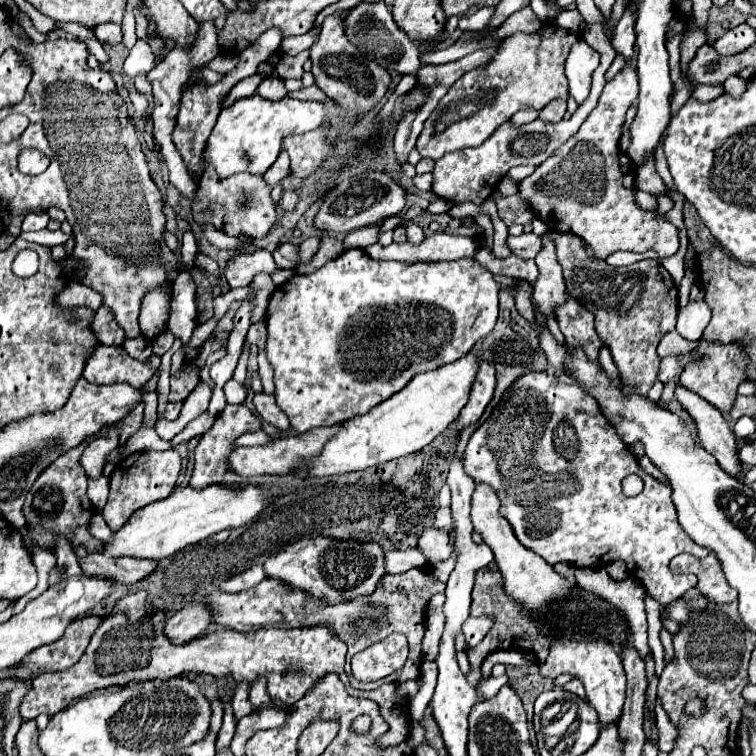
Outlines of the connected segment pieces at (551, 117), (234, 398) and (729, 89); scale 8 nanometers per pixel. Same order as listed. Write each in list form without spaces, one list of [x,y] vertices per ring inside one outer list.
[[[557,99],[557,101],[553,101],[553,103],[549,103],[547,107],[541,109],[541,119],[549,121],[549,123],[559,123],[563,119],[565,111],[567,111],[565,99]]]
[[[235,379],[227,381],[225,387],[223,387],[223,391],[225,391],[225,399],[227,399],[227,403],[241,405],[241,403],[245,401],[245,385],[243,385],[243,383],[237,383]]]
[[[733,75],[733,77],[729,77],[725,83],[723,83],[723,87],[725,87],[725,93],[729,93],[729,95],[733,95],[733,97],[741,97],[741,93],[745,91],[745,79],[739,79],[737,75]]]

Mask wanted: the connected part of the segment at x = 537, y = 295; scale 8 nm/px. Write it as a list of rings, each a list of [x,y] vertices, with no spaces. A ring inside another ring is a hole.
[[[541,235],[543,249],[535,257],[539,277],[533,283],[533,299],[543,315],[555,315],[555,307],[565,303],[567,287],[563,283],[561,265],[555,257],[555,245],[547,235]]]

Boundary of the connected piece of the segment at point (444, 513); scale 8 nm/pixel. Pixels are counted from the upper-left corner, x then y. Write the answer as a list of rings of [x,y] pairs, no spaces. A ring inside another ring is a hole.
[[[439,509],[437,511],[437,515],[435,515],[435,527],[439,527],[439,529],[451,529],[451,511],[449,509]]]

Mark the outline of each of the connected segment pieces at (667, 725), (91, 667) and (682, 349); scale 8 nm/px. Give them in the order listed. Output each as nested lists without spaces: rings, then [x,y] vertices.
[[[655,701],[655,719],[657,719],[657,731],[659,731],[659,751],[669,753],[675,743],[675,725],[667,719],[667,713],[663,711],[661,703]]]
[[[139,591],[119,601],[113,615],[105,617],[105,621],[95,631],[91,643],[87,645],[83,657],[69,669],[57,673],[43,673],[41,677],[33,679],[31,689],[23,697],[19,705],[19,713],[23,723],[35,719],[37,715],[55,715],[63,711],[73,699],[79,699],[91,691],[105,689],[105,687],[123,687],[131,681],[155,681],[155,679],[171,679],[185,673],[205,673],[217,679],[231,677],[235,683],[247,681],[253,683],[259,675],[267,677],[267,691],[275,703],[281,707],[291,707],[297,699],[305,697],[305,691],[321,679],[325,673],[337,673],[339,679],[345,683],[349,695],[373,699],[381,707],[381,717],[397,735],[397,743],[407,741],[409,737],[409,717],[407,711],[409,703],[405,699],[397,699],[397,683],[383,683],[375,691],[357,691],[349,685],[349,679],[343,669],[343,659],[347,653],[347,645],[337,639],[325,627],[311,627],[311,629],[277,629],[265,627],[249,633],[237,631],[219,631],[203,639],[195,639],[187,645],[173,645],[163,635],[163,625],[167,615],[163,611],[149,613],[147,607],[147,593]]]
[[[675,329],[661,337],[661,343],[659,343],[659,355],[661,357],[667,357],[667,355],[679,355],[679,353],[687,353],[689,349],[693,349],[697,343],[689,343],[687,339],[683,339]]]

